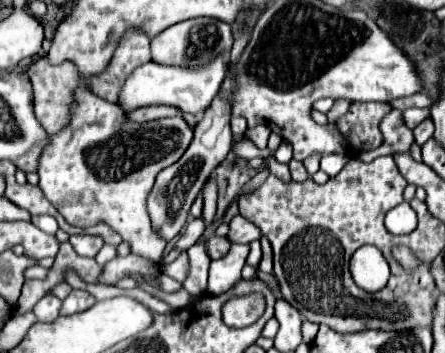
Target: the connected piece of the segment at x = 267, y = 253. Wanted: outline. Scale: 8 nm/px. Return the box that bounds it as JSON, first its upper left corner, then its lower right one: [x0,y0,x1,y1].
[259,236,273,274]

